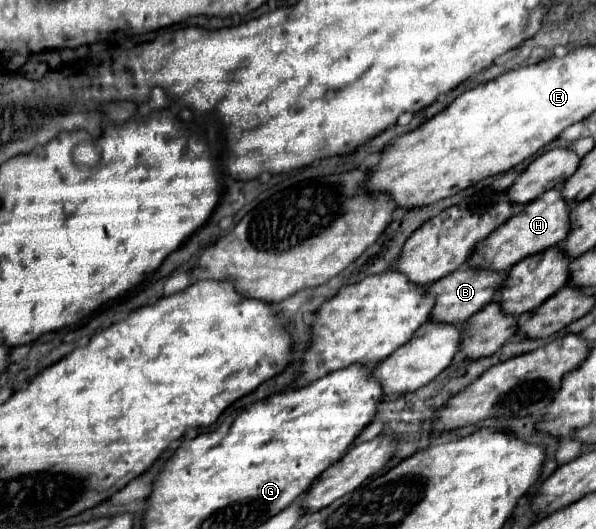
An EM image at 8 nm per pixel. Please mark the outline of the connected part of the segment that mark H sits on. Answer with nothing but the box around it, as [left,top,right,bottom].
[470,188,570,272]

